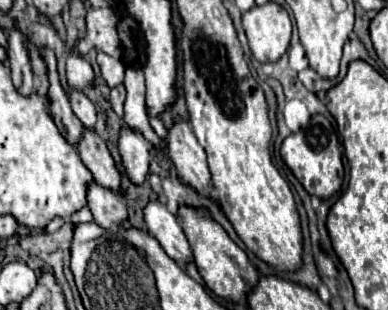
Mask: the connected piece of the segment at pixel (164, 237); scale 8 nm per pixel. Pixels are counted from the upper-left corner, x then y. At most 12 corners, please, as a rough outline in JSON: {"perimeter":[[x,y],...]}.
{"perimeter":[[162,202],[144,208],[148,232],[180,266],[194,262],[182,224]]}

